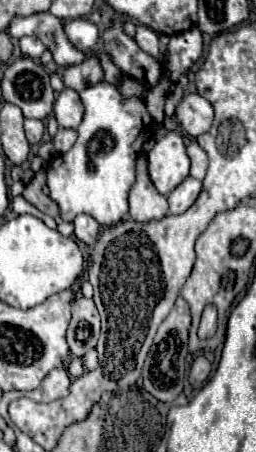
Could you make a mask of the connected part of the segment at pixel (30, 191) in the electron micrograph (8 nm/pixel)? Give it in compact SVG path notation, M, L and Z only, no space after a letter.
M39 170L39 172L35 174L35 178L25 186L23 196L25 196L33 206L37 206L41 212L45 212L45 214L49 214L49 216L57 218L57 216L59 216L57 204L55 204L55 202L53 202L45 192L43 192L43 186L47 184L47 182L45 182L45 178L47 178L45 170Z

